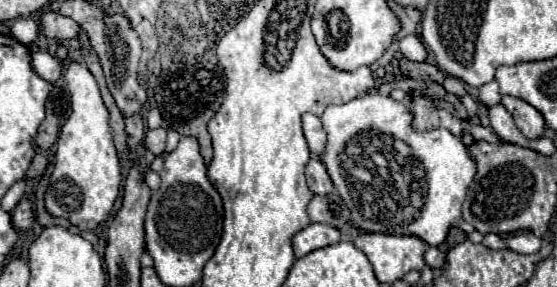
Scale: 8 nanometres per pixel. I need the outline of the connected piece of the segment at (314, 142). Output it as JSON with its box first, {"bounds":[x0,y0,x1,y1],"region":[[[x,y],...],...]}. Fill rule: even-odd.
{"bounds":[302,113,326,155],"region":[[[304,113],[302,115],[302,129],[304,129],[304,137],[308,141],[308,147],[314,155],[322,155],[322,143],[326,143],[326,133],[322,131],[322,123],[316,115],[312,113]]]}

